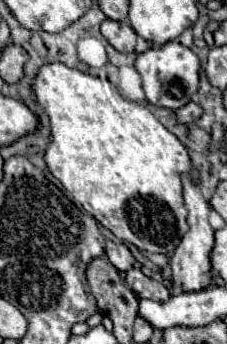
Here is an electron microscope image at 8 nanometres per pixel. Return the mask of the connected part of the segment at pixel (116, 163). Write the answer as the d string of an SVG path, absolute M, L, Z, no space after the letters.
M55 62L41 66L33 88L37 102L51 120L51 142L45 152L47 168L61 182L73 203L89 212L117 238L131 242L139 250L171 256L189 228L181 174L191 174L193 164L181 140L171 134L145 104L123 98L109 80L83 74L65 64Z

